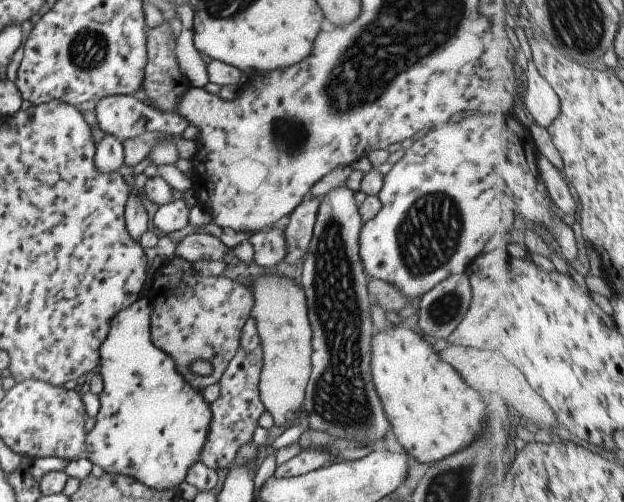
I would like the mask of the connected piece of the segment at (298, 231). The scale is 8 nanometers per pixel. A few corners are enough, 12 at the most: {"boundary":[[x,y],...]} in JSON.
{"boundary":[[305,199],[285,227],[289,265],[307,253],[321,200]]}

